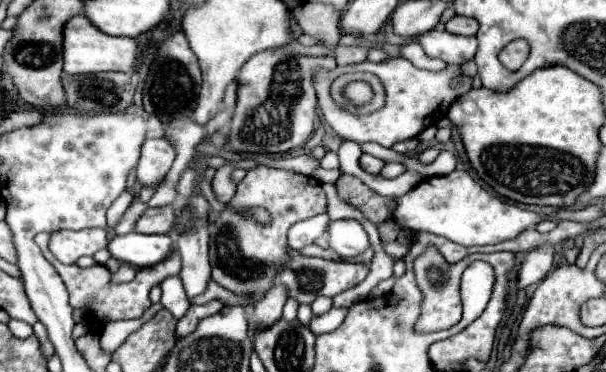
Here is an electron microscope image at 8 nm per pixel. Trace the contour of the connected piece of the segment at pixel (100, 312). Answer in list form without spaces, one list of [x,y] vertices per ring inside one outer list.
[[[47,232],[35,236],[35,242],[37,246],[41,248],[43,256],[55,266],[55,270],[59,272],[67,292],[69,292],[69,304],[73,308],[83,308],[90,310],[91,321],[103,321],[111,322],[116,320],[127,320],[127,318],[139,318],[143,316],[143,312],[151,306],[151,300],[149,300],[149,290],[157,284],[161,284],[167,276],[175,276],[177,272],[181,270],[181,257],[180,253],[175,247],[172,253],[159,264],[155,266],[149,266],[149,268],[141,268],[135,276],[133,282],[129,284],[111,284],[109,278],[111,278],[111,272],[101,266],[101,264],[93,264],[91,268],[79,268],[77,264],[75,266],[65,266],[61,264],[51,252],[49,252],[49,246],[47,246]]]

